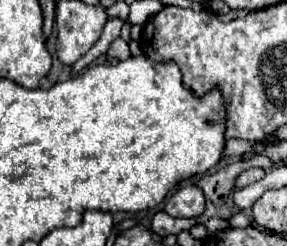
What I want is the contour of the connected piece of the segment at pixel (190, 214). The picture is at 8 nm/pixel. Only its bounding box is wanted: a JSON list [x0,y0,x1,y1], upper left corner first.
[164,186,204,218]

